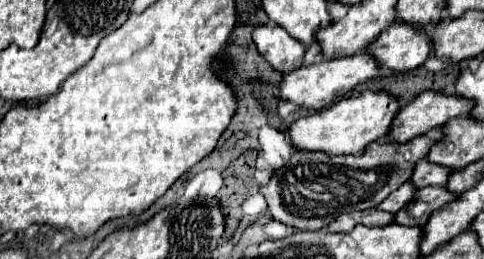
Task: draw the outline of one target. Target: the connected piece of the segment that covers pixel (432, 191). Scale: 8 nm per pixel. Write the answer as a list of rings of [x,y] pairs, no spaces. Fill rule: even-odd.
[[[427,186],[427,188],[419,190],[419,192],[415,194],[413,202],[427,202],[427,204],[429,204],[429,210],[427,210],[423,216],[417,218],[417,226],[423,226],[435,210],[443,208],[443,206],[445,206],[447,202],[451,202],[455,196],[459,196],[459,194],[451,194],[445,186]]]

